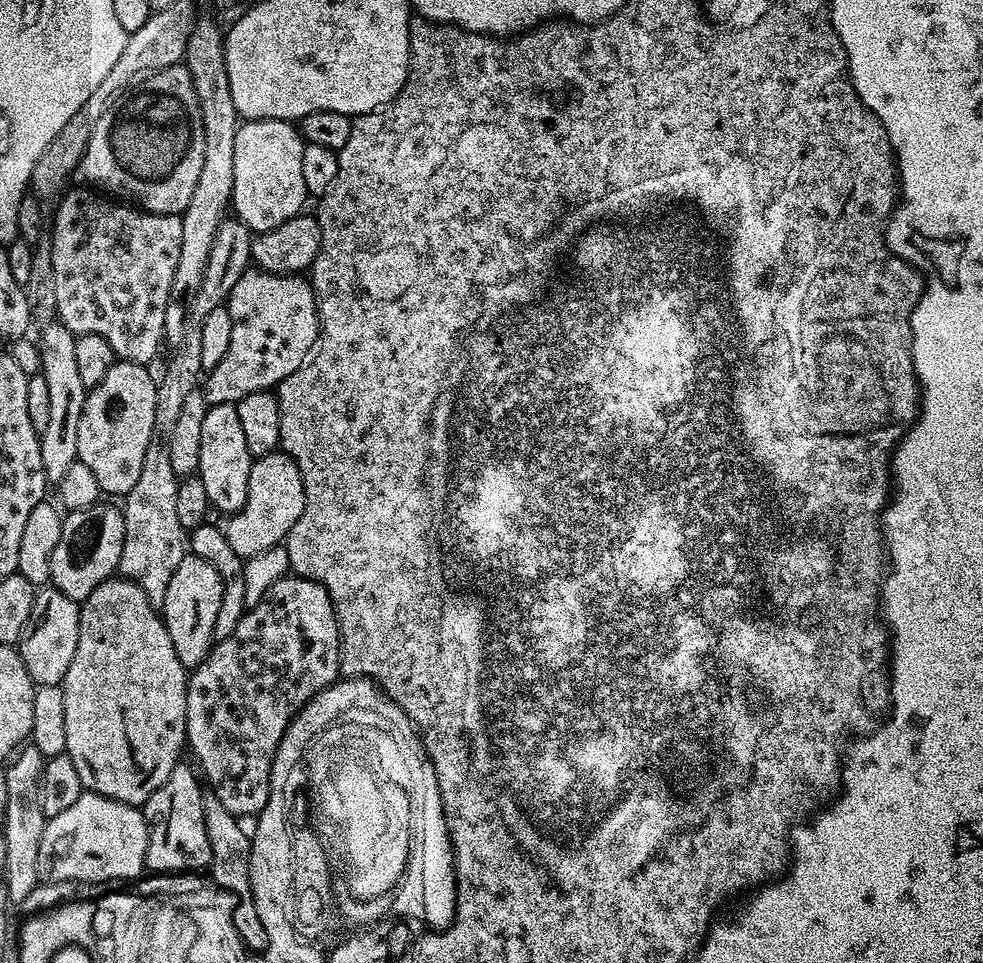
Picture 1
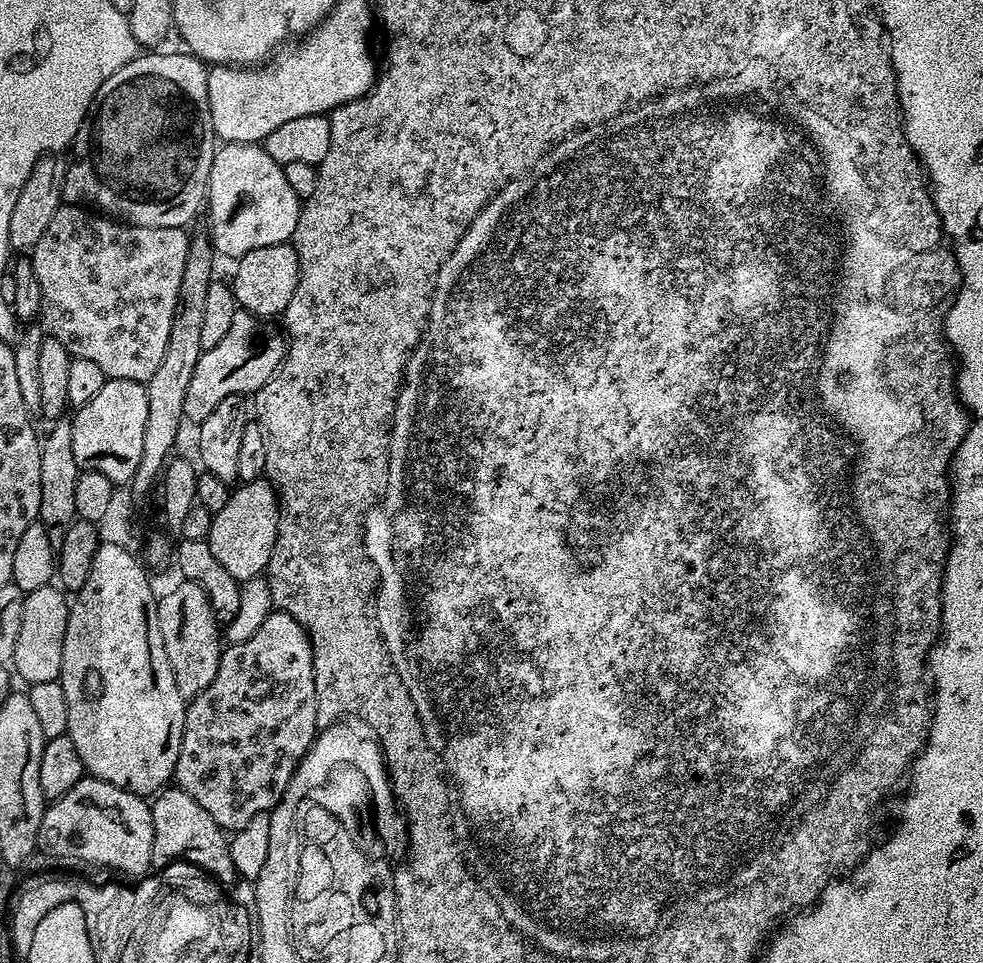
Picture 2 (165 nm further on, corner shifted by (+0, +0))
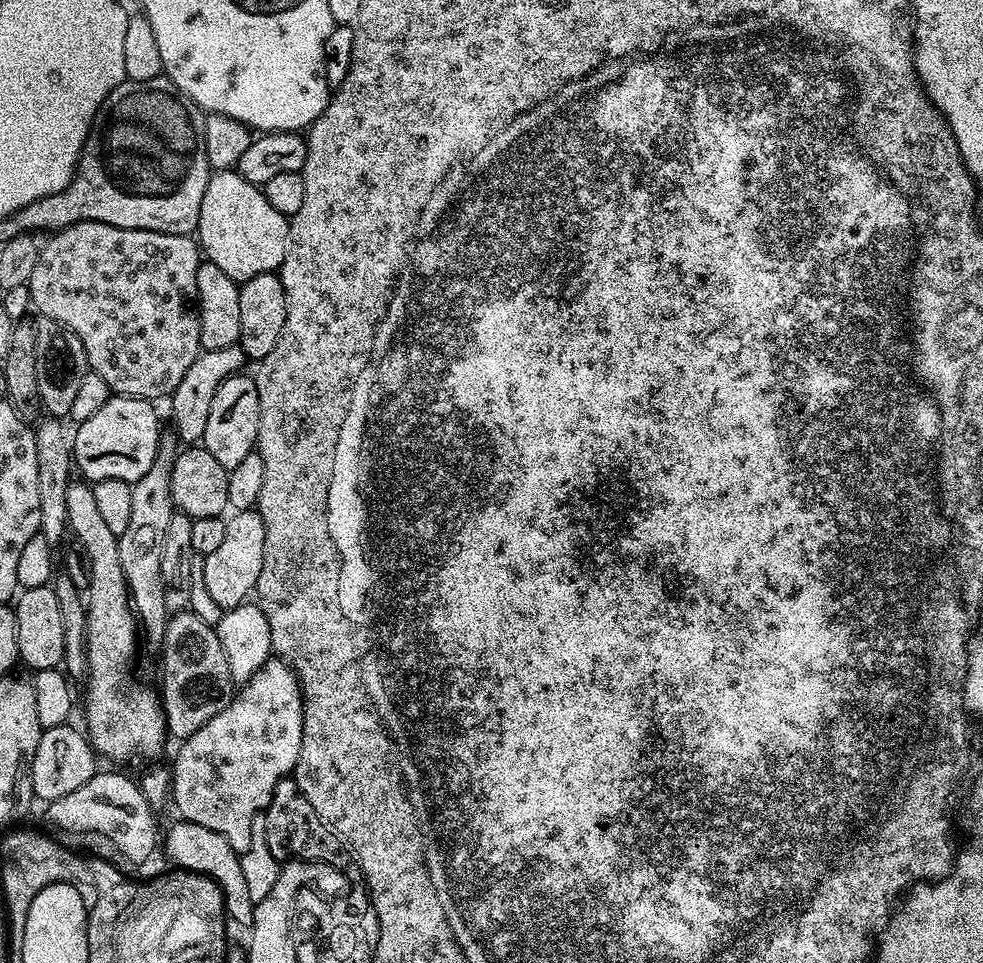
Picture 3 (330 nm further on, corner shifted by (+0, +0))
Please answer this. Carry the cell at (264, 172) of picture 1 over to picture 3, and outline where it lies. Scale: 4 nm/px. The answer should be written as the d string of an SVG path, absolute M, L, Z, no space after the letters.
M235 170L213 171L206 194L202 194L194 236L207 260L214 262L218 270L230 274L232 280L243 282L279 269L288 249L289 223L289 217L278 214L278 210L266 202L261 185L246 182Z

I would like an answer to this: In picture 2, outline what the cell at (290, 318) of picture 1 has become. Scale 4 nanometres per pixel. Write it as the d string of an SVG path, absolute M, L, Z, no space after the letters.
M238 310L234 314L234 322L230 322L230 330L226 333L226 338L218 342L218 346L204 349L204 353L198 358L198 366L194 366L194 378L190 378L190 390L186 394L186 406L184 407L184 419L198 426L210 414L214 414L218 402L223 402L225 398L231 396L247 397L255 394L272 379L280 370L286 355L286 340L283 335L267 336L262 329L256 328L257 317L251 316L246 311Z

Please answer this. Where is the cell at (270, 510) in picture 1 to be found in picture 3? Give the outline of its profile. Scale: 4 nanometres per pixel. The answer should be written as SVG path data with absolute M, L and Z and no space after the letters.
M259 511L236 512L227 517L227 522L223 541L202 560L206 590L225 610L245 603L255 593L258 574L262 574L262 550L266 550L266 526Z

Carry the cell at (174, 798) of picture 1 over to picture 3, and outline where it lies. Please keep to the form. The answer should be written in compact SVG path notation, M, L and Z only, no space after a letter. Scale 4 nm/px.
M177 819L176 825L168 832L168 837L163 837L162 852L173 860L177 869L186 872L196 872L199 876L208 876L220 888L220 893L224 895L224 910L229 921L236 924L253 923L256 915L256 904L250 902L250 893L246 886L244 875L242 875L242 862L240 853L222 838L222 834L214 834L206 826L198 826L189 820Z

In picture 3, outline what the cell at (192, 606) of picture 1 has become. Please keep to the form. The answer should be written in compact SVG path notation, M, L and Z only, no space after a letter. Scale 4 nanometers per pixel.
M191 610L169 615L164 641L158 646L158 652L160 652L160 668L164 671L164 677L161 678L160 684L164 687L164 692L162 691L162 703L164 705L164 721L168 724L168 736L172 738L177 736L177 741L182 742L186 737L194 734L196 730L202 730L202 726L206 726L206 722L210 722L210 718L214 718L214 714L221 712L232 701L234 681L230 674L230 662L226 662L226 650L222 650L222 642L218 642L218 634L216 633L215 627L206 622L202 622L202 618L198 618L198 614L194 614Z

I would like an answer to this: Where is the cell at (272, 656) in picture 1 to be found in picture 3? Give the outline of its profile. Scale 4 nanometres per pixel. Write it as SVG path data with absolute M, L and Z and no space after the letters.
M269 658L258 671L250 677L246 683L239 685L238 691L233 695L232 701L227 704L218 714L214 714L214 718L210 718L210 722L206 722L206 726L202 726L202 730L196 730L194 734L185 738L179 745L180 749L176 752L176 761L170 764L172 773L172 791L170 793L171 803L176 803L179 819L189 820L198 826L206 826L210 830L214 830L214 834L222 834L222 838L226 838L226 842L230 842L230 846L234 846L236 852L245 852L250 850L250 826L254 826L254 818L261 815L267 808L270 798L274 794L274 786L278 786L278 782L282 782L285 778L291 777L296 771L296 763L298 762L298 754L302 750L302 722L304 721L304 700L300 695L300 684L296 679L287 660L279 658Z

